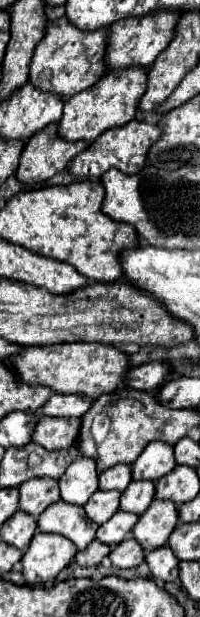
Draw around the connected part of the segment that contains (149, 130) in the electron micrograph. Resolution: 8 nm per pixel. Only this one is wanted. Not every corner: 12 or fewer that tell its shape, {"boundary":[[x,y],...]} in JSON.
{"boundary":[[130,120],[70,162],[78,180],[110,168],[136,174],[162,130]]}

